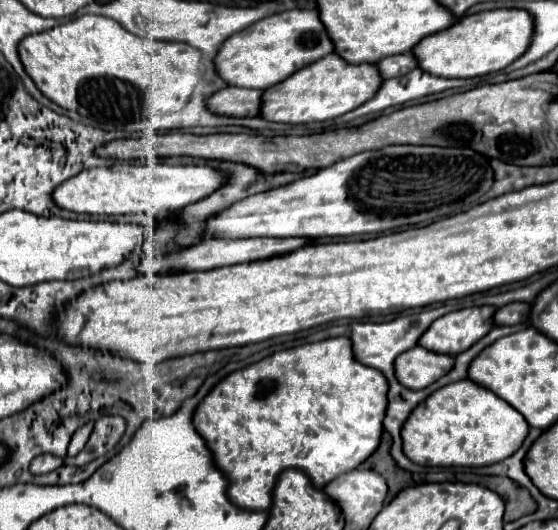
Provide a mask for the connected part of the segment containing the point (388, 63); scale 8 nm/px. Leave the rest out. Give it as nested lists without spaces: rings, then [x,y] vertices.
[[[406,52],[406,54],[388,56],[388,58],[380,60],[378,68],[380,68],[382,78],[396,78],[400,74],[408,74],[414,68],[418,68],[418,60],[416,60],[416,56],[412,52]]]

